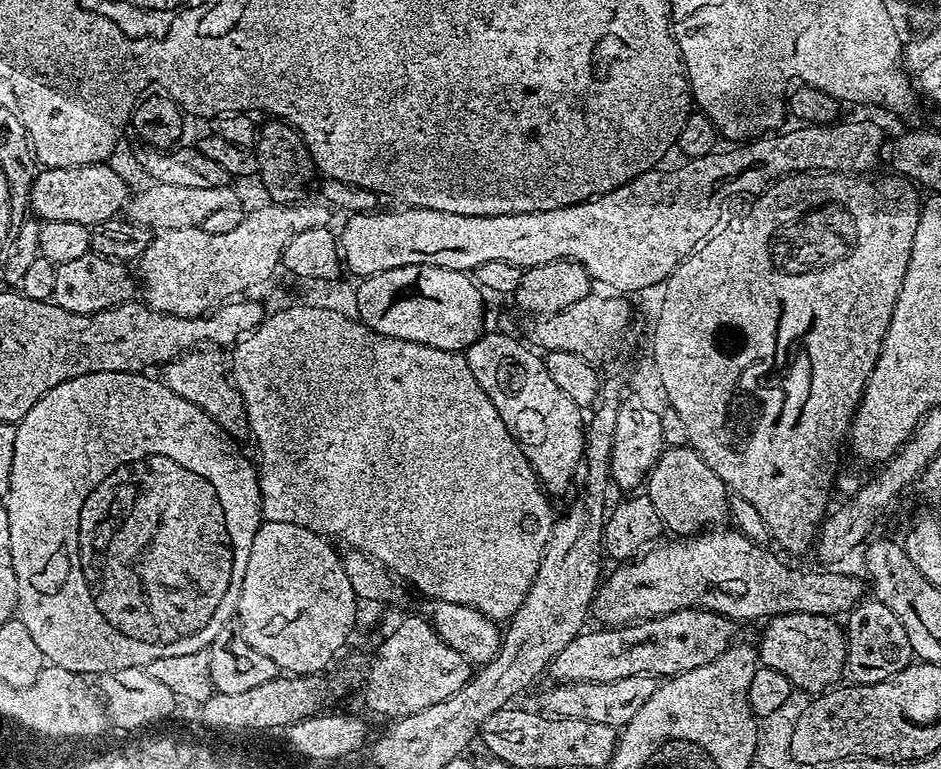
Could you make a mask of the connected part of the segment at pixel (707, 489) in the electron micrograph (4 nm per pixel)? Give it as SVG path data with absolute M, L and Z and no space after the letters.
M690 446L665 447L646 477L646 498L656 511L656 519L676 538L690 537L711 529L726 516L726 486L710 466Z

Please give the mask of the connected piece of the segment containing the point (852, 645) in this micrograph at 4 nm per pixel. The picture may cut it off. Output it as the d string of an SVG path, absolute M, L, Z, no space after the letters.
M864 598L855 603L847 613L845 660L844 667L851 683L873 684L890 678L907 664L913 663L914 653L910 646L910 638L906 638L906 630L902 622L898 622L898 614L890 610L875 598Z

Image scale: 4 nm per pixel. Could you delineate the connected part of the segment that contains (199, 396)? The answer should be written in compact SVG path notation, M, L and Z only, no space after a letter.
M200 346L195 350L181 352L169 364L163 365L162 372L164 372L164 376L162 375L162 383L169 391L200 408L213 422L219 424L225 433L231 434L231 432L236 432L239 428L242 428L245 423L244 403L241 402L240 393L236 391L236 385L233 384L229 369L226 367L225 353L223 356L220 352L223 351L212 346Z

